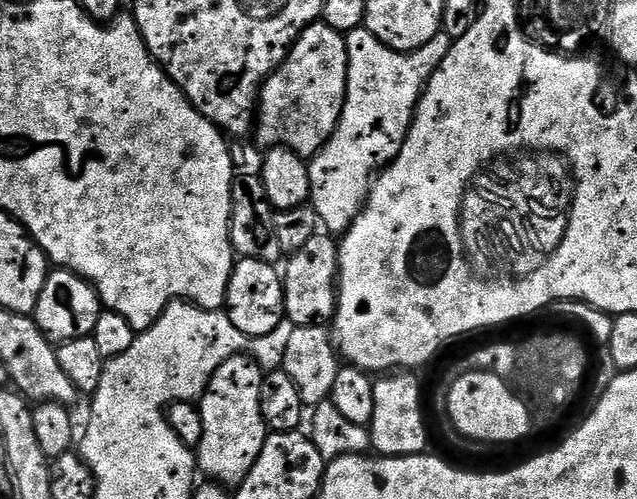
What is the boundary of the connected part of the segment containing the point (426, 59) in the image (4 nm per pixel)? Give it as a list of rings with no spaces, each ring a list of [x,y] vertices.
[[[366,28],[352,30],[346,36],[348,91],[344,94],[344,107],[330,140],[317,154],[312,155],[308,162],[310,205],[315,208],[321,227],[327,233],[343,236],[351,228],[352,221],[364,209],[364,203],[368,201],[368,192],[372,189],[378,171],[398,156],[412,126],[412,117],[416,114],[416,105],[420,103],[424,87],[432,79],[432,73],[440,67],[442,60],[446,60],[449,45],[450,39],[443,32],[436,34],[434,40],[422,44],[422,48],[407,52],[390,49]]]

